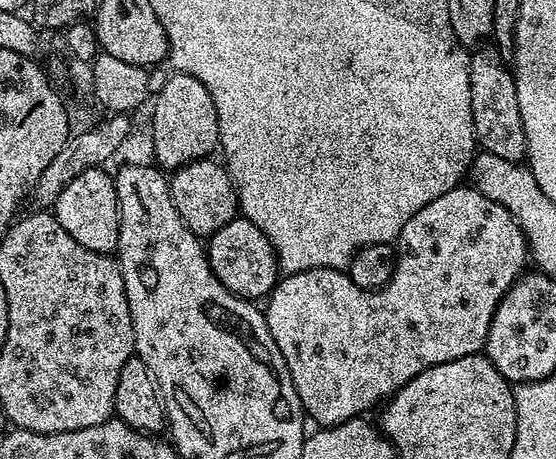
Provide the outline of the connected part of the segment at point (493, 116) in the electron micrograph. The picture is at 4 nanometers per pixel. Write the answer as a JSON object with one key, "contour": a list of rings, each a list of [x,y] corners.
{"contour":[[[483,45],[470,52],[469,93],[476,144],[496,157],[505,157],[505,161],[520,162],[527,154],[527,142],[525,125],[521,125],[521,109],[517,109],[515,76],[493,45]]]}

